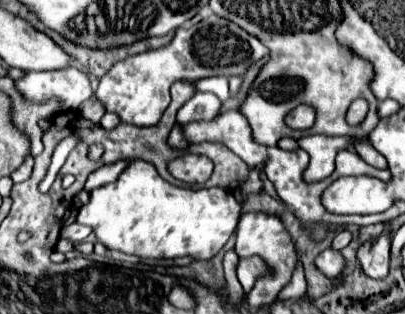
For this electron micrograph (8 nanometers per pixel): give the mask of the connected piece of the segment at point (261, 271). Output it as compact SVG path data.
M260 256L240 258L238 268L236 268L236 276L238 276L242 288L252 288L254 282L260 276L266 276L266 274L270 274L270 268L268 268L268 264Z

